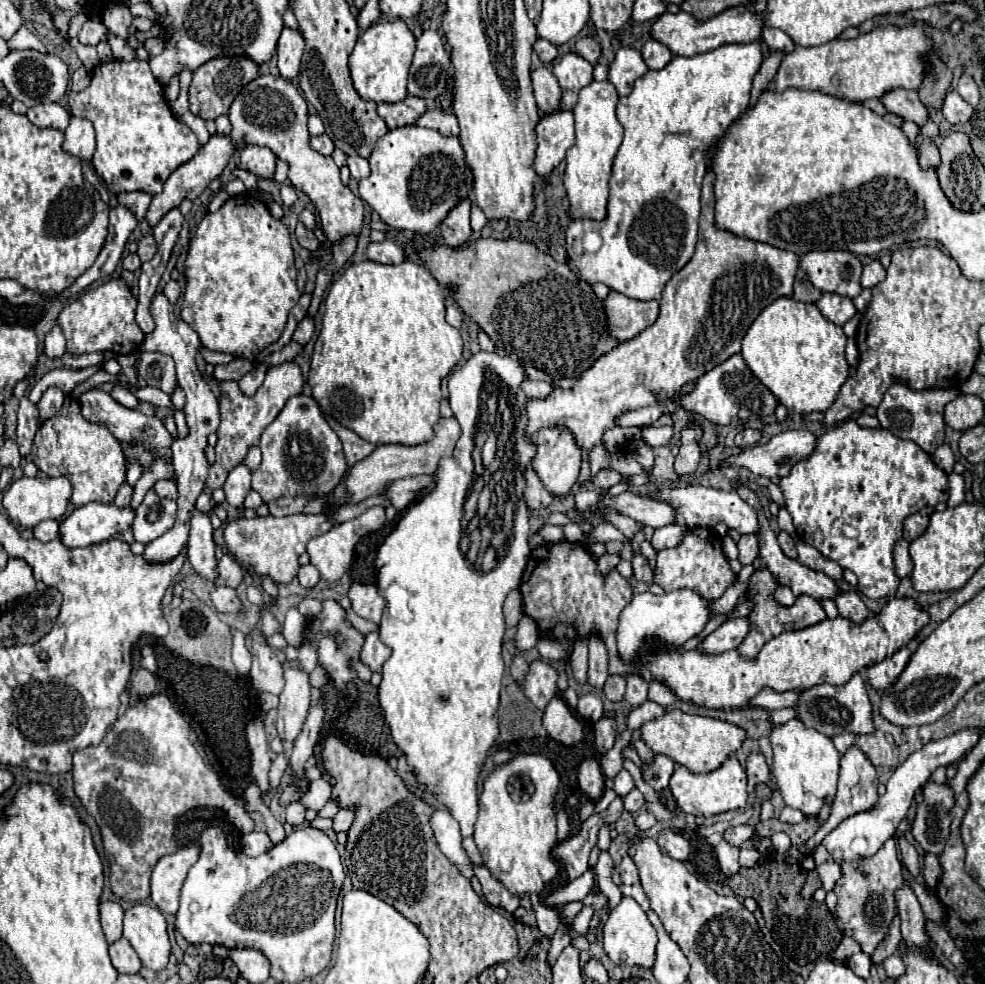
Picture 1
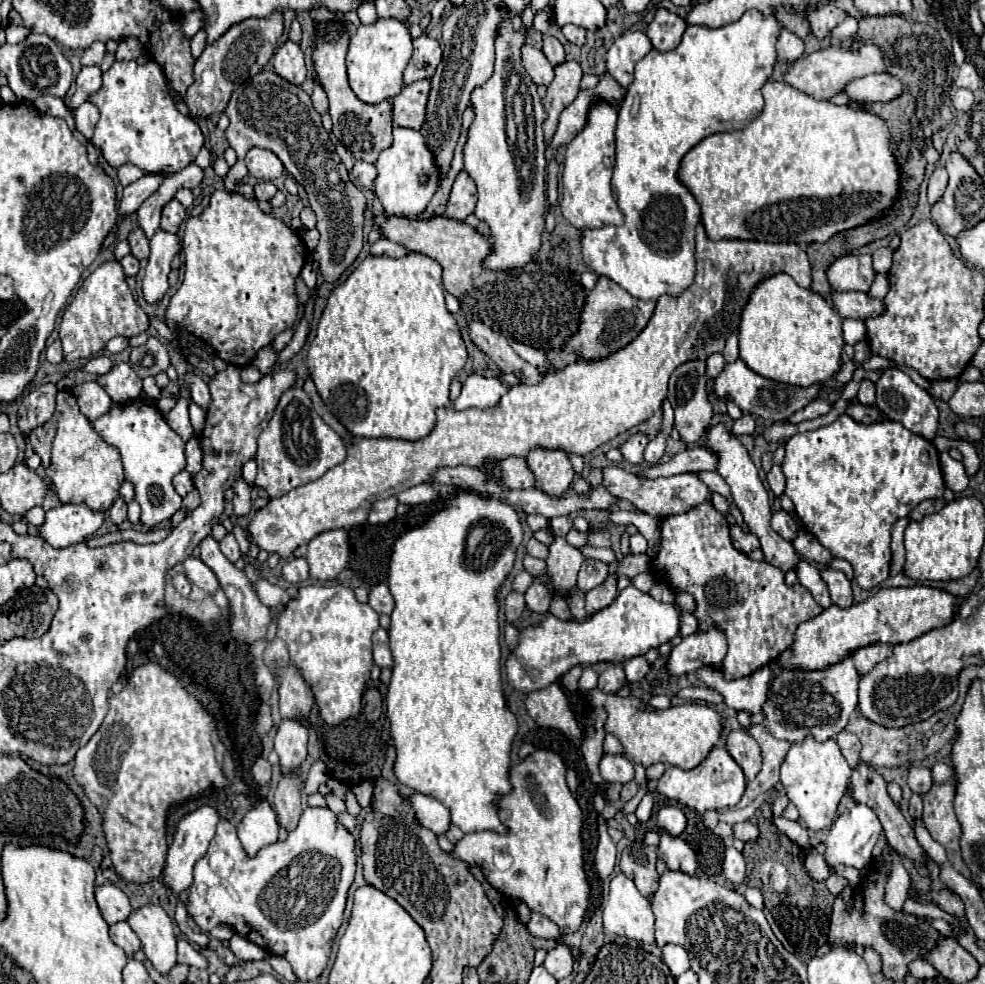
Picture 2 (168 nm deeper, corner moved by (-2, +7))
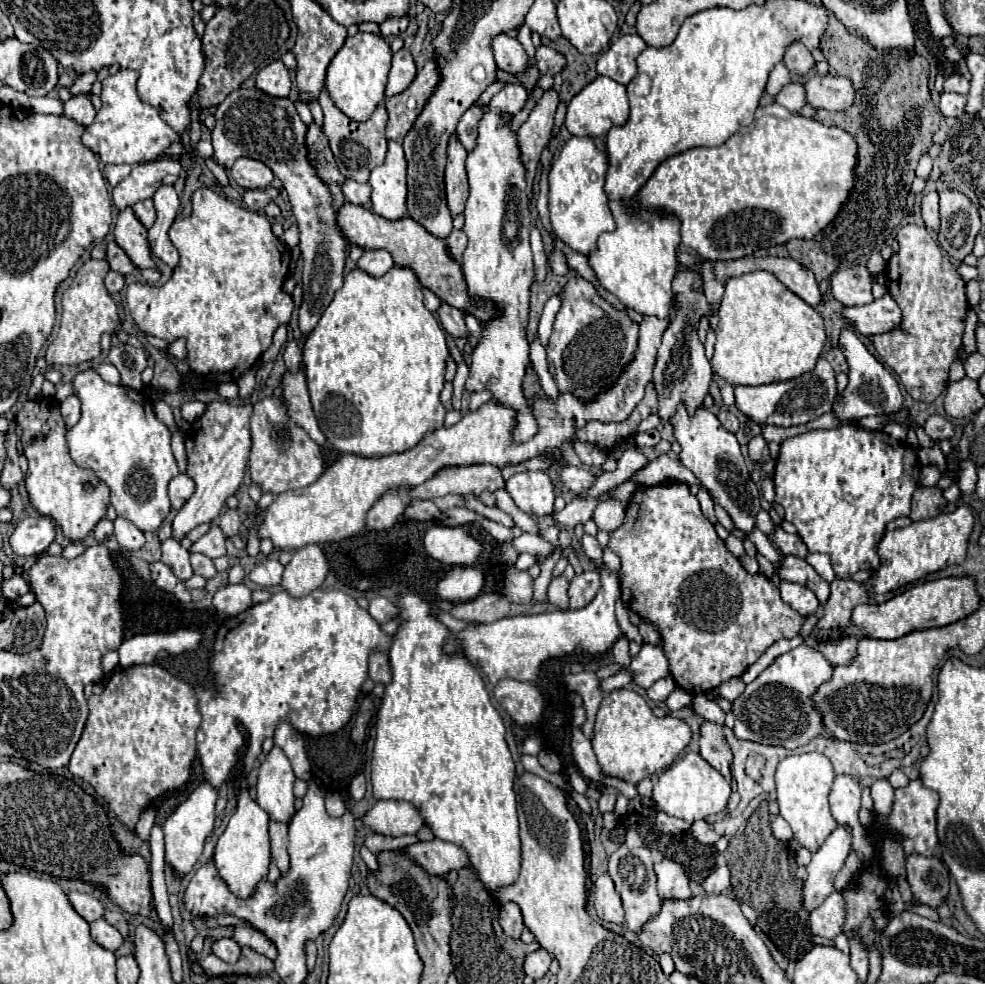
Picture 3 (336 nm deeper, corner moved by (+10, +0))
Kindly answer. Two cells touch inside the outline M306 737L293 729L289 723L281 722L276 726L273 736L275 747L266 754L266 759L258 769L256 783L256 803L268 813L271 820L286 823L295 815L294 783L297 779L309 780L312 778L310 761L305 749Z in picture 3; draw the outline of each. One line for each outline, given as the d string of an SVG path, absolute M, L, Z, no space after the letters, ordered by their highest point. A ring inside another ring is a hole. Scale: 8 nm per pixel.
M281 722L276 726L273 736L275 747L280 747L284 751L297 779L309 780L312 778L311 763L306 754L305 741L306 737L293 729L289 723Z
M273 747L258 769L256 803L271 820L286 823L295 815L294 776L292 764L280 747Z

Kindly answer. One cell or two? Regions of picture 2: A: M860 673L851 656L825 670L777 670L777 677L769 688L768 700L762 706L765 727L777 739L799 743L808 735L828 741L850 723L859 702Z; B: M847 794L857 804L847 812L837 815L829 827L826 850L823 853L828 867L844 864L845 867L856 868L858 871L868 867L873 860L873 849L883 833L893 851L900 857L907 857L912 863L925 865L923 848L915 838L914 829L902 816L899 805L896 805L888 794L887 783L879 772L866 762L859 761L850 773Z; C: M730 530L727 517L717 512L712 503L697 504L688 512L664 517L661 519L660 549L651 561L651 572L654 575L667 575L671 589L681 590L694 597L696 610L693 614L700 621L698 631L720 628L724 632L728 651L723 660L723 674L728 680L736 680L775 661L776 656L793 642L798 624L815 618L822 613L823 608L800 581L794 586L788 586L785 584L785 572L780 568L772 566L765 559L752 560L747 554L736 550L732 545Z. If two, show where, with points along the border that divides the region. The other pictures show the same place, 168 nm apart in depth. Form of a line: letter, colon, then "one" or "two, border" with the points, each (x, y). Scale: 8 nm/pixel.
A: one
B: two, border (857, 803), (865, 804), (872, 810), (884, 832)
C: one

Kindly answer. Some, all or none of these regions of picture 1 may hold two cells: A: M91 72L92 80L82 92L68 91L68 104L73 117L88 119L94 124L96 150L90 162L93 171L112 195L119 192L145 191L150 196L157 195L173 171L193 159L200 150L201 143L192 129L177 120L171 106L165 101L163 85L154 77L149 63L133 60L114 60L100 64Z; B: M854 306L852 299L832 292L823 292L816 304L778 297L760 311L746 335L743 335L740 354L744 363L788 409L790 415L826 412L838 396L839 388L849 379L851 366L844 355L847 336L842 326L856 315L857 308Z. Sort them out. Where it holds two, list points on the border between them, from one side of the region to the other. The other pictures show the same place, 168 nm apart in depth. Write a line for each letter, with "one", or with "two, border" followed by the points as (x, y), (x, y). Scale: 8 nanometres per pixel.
A: one
B: two, border (815, 304), (832, 323), (841, 326)

